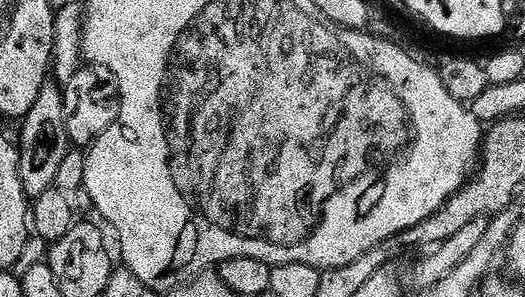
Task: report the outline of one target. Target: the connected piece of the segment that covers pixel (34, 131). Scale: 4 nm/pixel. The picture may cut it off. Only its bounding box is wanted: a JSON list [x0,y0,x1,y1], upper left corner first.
[17,82,69,202]

